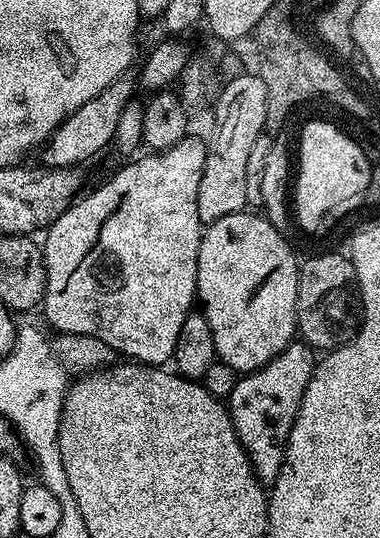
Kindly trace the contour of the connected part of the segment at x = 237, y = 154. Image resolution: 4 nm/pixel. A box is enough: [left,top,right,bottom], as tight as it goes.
[199,72,267,224]

